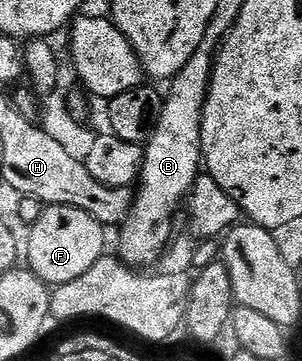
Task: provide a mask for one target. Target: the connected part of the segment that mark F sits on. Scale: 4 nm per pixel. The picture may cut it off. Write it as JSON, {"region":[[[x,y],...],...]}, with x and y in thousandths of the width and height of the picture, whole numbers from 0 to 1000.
{"region":[[[245,571],[149,573],[146,590],[89,634],[93,723],[89,740],[136,781],[162,792],[195,792],[219,781],[245,781],[245,770],[272,770],[311,726],[325,726],[351,704],[344,687],[348,623],[325,618],[285,582],[258,582]]]}

